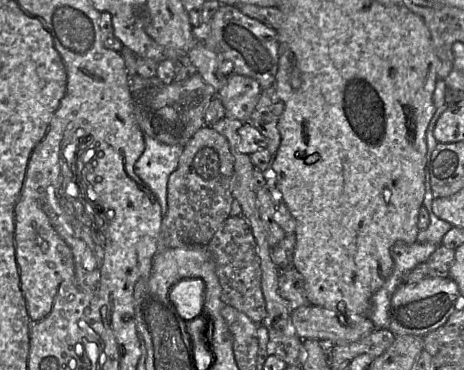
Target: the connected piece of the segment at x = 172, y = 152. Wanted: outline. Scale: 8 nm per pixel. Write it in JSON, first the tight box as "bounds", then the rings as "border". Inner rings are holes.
{"bounds":[134,135,183,218],"border":[[[146,135],[144,143],[144,151],[134,165],[134,171],[156,194],[163,218],[168,209],[168,179],[178,166],[183,147],[164,144]]]}

